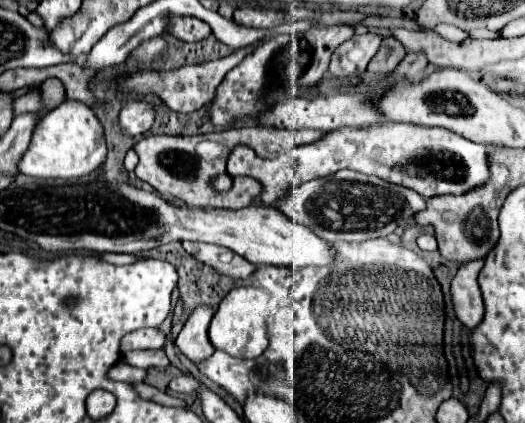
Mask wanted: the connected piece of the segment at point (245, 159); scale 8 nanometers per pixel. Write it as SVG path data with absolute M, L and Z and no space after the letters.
M384 121L384 123L374 123L368 127L342 127L340 131L330 131L328 135L324 135L324 139L318 139L316 143L308 143L308 145L300 145L294 147L290 151L286 151L284 155L278 155L276 159L260 159L250 147L246 145L236 145L230 151L228 157L228 173L230 175L250 175L256 177L262 185L264 185L264 193L256 199L258 205L272 205L276 203L280 197L284 197L288 193L288 189L316 179L316 177L324 177L324 175L332 175L334 171L340 169L356 169L360 173L368 173L368 175L376 175L380 179L388 179L388 183L396 183L396 185L404 185L412 191L418 191L422 197L434 197L434 195L462 195L472 187L478 187L482 183L486 183L488 179L488 163L486 163L486 147L472 143L468 139L464 139L462 135L456 135L448 129L436 129L436 127L420 127L416 123L392 123L392 121Z

